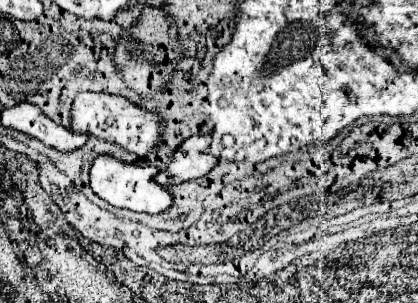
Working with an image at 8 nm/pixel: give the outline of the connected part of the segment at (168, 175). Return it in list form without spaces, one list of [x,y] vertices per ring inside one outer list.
[[[210,134],[186,138],[174,150],[170,164],[154,176],[154,182],[156,184],[182,184],[186,180],[200,178],[208,170],[212,170],[218,164],[218,160],[212,160],[212,156],[204,156],[202,152],[208,146],[208,140],[210,140]]]

